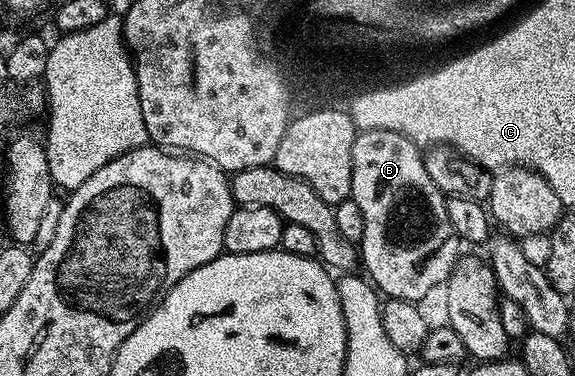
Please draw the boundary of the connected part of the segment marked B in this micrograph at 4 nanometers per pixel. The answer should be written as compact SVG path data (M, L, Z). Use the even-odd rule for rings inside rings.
M375 128L369 132L361 131L354 142L354 150L352 151L352 195L350 197L354 202L358 202L358 206L362 209L362 218L366 218L366 230L362 233L362 238L358 245L358 256L362 261L363 271L366 273L367 279L385 297L394 300L410 300L417 302L424 294L439 284L446 284L448 276L455 267L458 257L461 255L462 241L456 235L454 226L450 226L450 214L446 214L446 196L440 191L438 186L434 186L434 178L430 178L430 174L426 174L426 166L424 165L424 157L421 149L410 138L406 138L402 134L398 134L394 130L382 130Z

